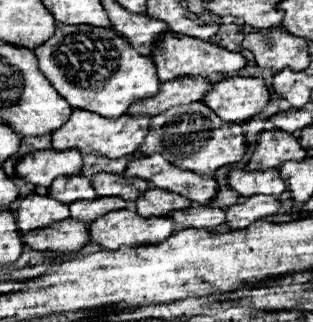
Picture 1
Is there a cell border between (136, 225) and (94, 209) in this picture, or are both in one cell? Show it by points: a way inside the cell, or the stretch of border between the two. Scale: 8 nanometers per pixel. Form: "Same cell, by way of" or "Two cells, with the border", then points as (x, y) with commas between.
Two cells, with the border (88, 225), (90, 225), (94, 220), (96, 220), (96, 218), (100, 218), (100, 216), (108, 214), (108, 212), (126, 209)

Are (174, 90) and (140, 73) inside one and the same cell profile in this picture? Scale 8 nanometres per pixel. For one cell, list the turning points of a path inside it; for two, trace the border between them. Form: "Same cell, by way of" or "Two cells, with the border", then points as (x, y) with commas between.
Two cells, with the border (127, 113), (128, 108), (130, 108), (132, 104), (135, 104), (140, 100), (145, 100), (146, 98), (155, 96), (160, 91), (161, 83)

